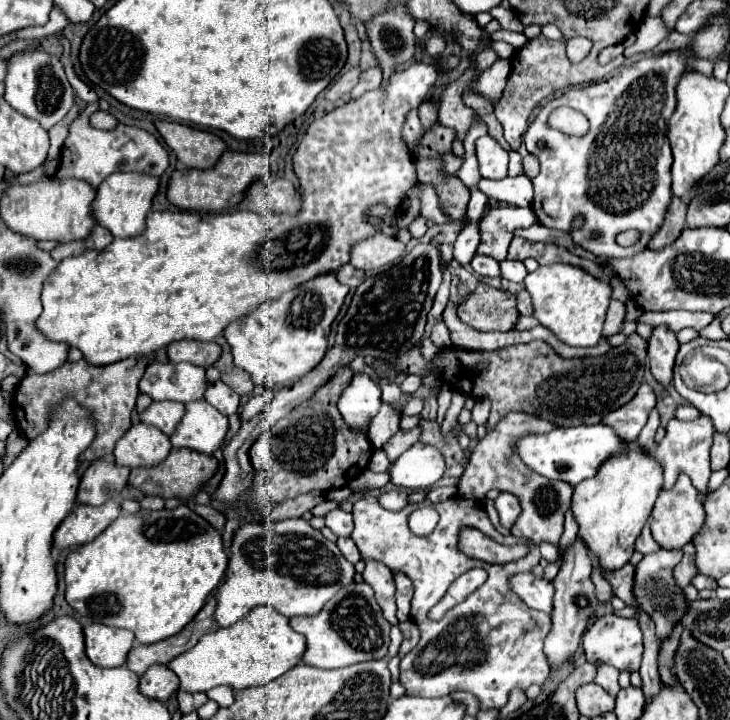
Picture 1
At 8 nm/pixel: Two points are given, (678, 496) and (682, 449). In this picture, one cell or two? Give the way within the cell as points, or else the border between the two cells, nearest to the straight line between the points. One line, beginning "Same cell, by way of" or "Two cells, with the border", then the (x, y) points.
Two cells, with the border (663, 488), (672, 489), (679, 475), (685, 474), (688, 475), (688, 478), (691, 478), (692, 484), (701, 495)

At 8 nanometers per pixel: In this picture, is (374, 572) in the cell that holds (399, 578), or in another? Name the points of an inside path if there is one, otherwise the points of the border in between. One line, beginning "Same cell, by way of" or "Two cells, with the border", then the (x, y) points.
Two cells, with the border (392, 571), (393, 581), (396, 589), (396, 616), (400, 622)

